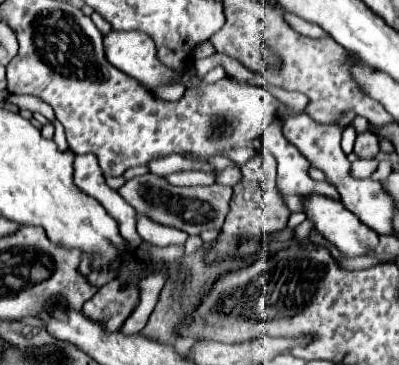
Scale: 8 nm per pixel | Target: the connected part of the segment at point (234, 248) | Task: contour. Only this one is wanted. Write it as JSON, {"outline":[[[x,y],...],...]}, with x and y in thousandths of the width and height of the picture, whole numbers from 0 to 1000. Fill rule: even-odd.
{"outline":[[[634,386],[639,408],[649,408],[649,425],[614,447],[604,458],[609,496],[584,512],[584,545],[579,545],[579,578],[564,600],[564,616],[554,627],[554,644],[544,649],[539,677],[524,693],[524,710],[534,704],[614,704],[619,693],[644,693],[664,666],[674,666],[674,638],[704,633],[719,622],[724,573],[709,562],[709,540],[689,512],[689,479],[694,479],[694,441],[689,430],[654,403],[654,386]]]}

